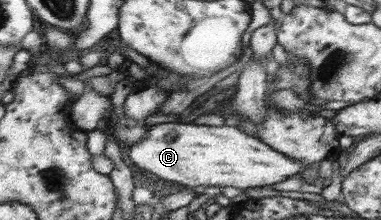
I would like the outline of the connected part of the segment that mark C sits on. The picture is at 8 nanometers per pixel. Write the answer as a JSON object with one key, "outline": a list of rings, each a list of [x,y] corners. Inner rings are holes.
{"outline":[[[165,122],[165,124],[149,125],[149,136],[143,142],[137,142],[135,146],[129,149],[128,157],[139,169],[145,169],[146,174],[186,187],[213,187],[213,186],[233,186],[241,189],[251,187],[270,187],[271,184],[277,184],[298,176],[302,182],[301,173],[306,164],[300,160],[295,160],[271,145],[266,144],[259,137],[251,136],[243,132],[241,128],[235,126],[199,126],[199,124],[182,124],[176,122]]]}

